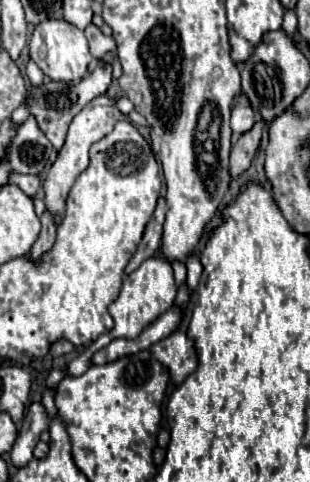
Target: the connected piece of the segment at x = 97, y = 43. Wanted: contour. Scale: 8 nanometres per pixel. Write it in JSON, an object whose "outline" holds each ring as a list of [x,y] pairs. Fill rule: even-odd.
{"outline":[[[90,24],[85,29],[85,36],[89,40],[92,56],[97,59],[102,59],[107,52],[113,52],[116,49],[113,37],[104,35],[94,24]]]}

